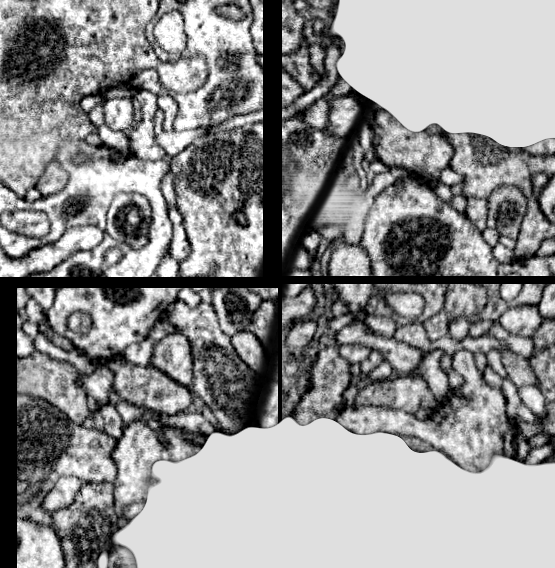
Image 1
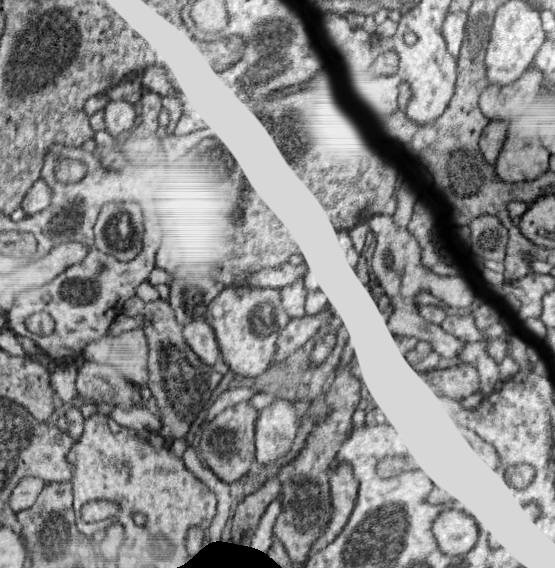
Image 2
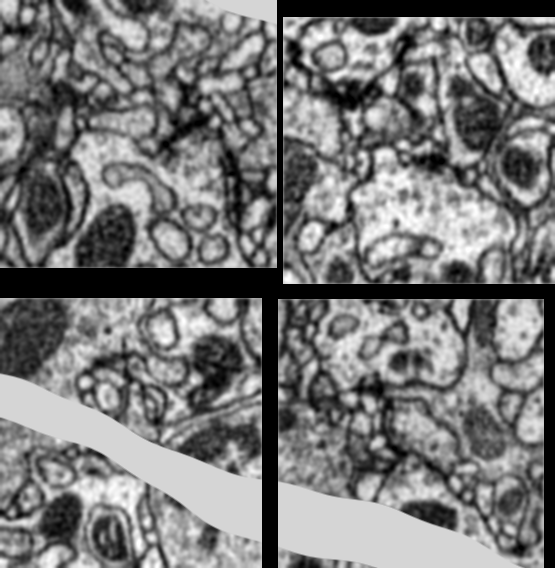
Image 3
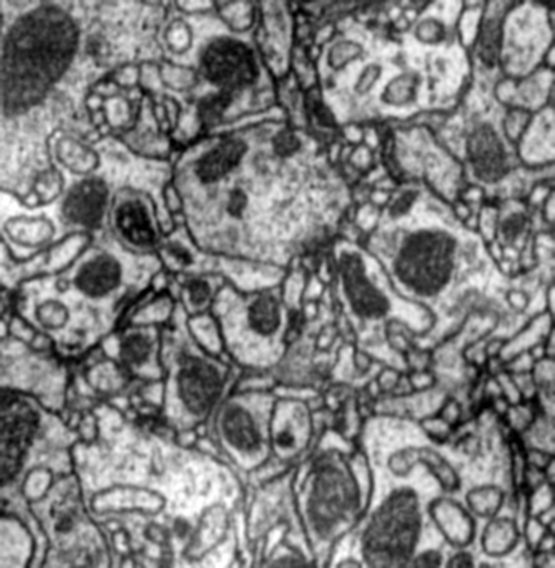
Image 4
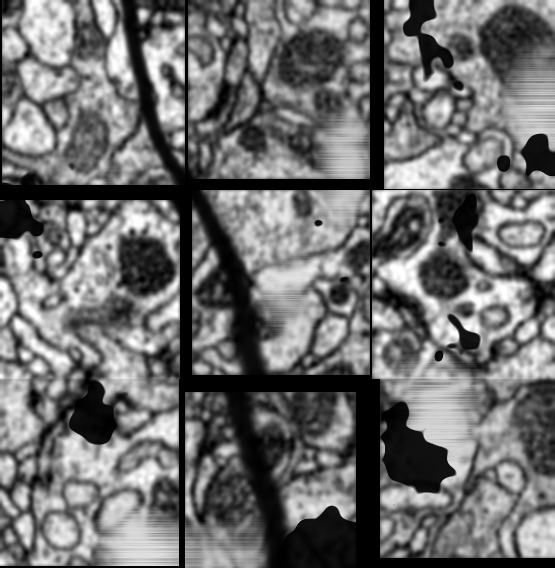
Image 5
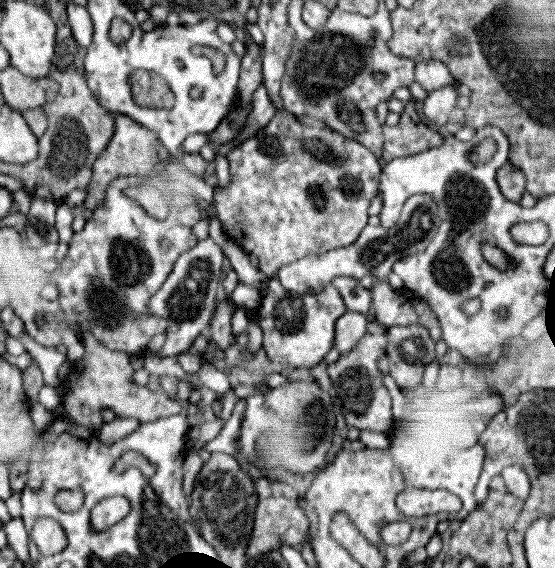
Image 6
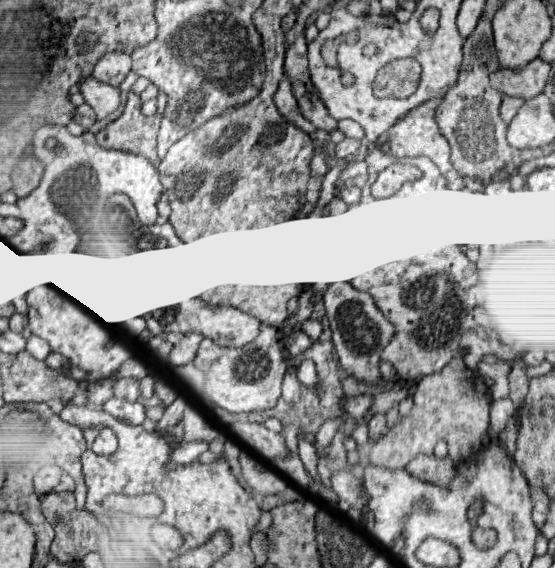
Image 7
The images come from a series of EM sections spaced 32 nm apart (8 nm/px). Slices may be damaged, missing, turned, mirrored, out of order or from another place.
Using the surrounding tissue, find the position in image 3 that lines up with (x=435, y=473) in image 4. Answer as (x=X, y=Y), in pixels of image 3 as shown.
(x=149, y=190)

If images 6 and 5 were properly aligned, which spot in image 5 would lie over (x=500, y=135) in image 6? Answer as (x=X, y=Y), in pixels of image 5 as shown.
(x=505, y=136)

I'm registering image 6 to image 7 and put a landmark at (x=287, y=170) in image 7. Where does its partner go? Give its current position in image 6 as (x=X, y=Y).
(x=254, y=185)

